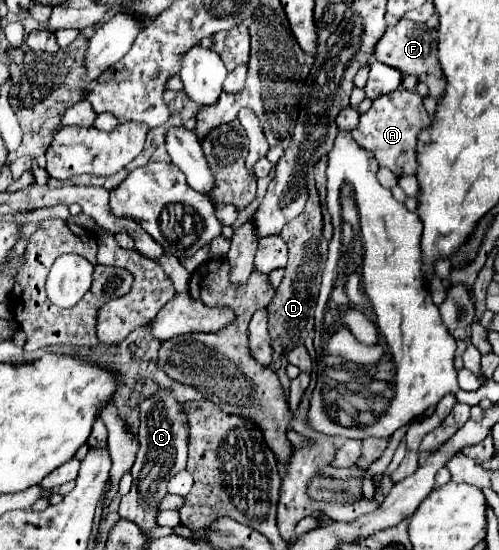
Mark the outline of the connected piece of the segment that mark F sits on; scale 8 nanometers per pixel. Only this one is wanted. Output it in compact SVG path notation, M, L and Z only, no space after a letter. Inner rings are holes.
M402 18L394 28L388 28L382 34L382 38L376 42L374 58L386 66L400 70L402 74L414 74L414 76L440 74L442 76L440 64L436 60L436 40L438 40L436 30L428 28L426 24L418 24L418 22Z

